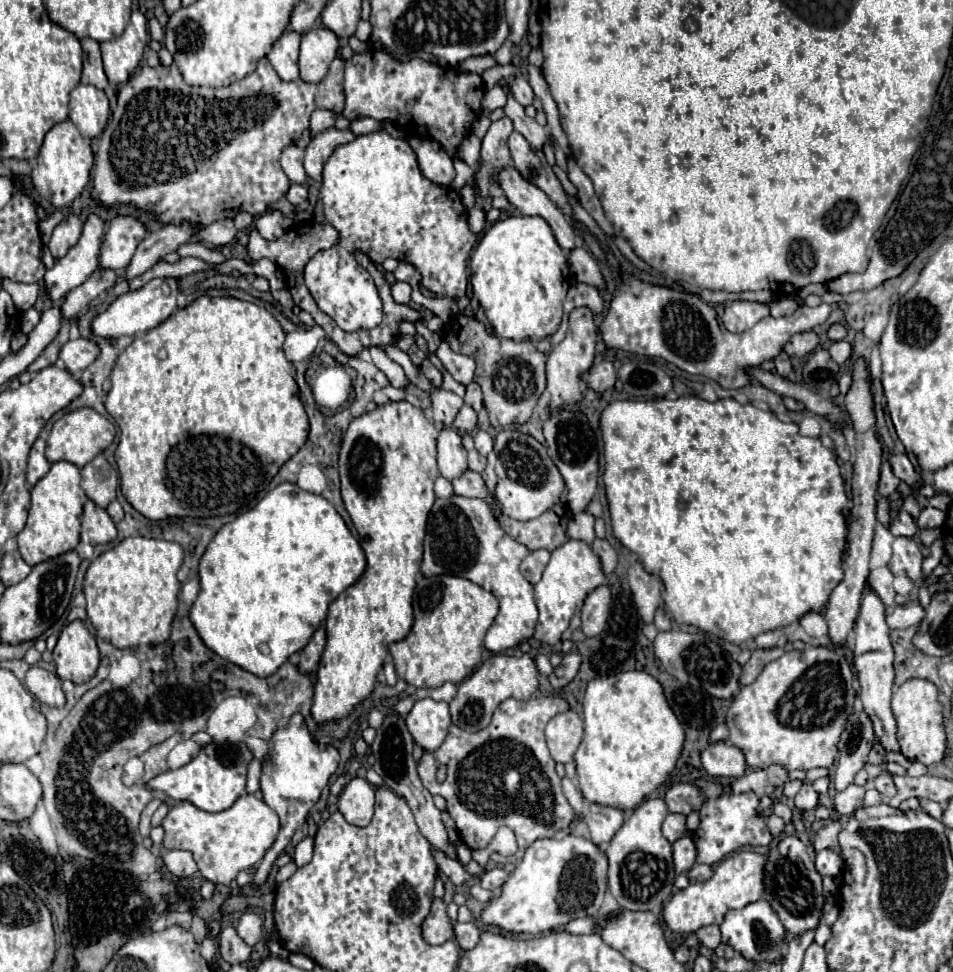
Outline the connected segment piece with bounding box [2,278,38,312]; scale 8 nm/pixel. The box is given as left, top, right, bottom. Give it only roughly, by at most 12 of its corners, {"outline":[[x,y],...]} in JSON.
{"outline":[[4,278],[2,288],[20,312],[32,308],[36,284],[20,284]]}

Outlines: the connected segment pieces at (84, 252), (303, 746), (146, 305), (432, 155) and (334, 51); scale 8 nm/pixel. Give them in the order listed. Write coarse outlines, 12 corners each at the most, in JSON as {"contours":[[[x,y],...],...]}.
{"contours":[[[92,214],[78,244],[44,274],[52,302],[98,268],[104,222]],[[294,714],[268,742],[263,800],[280,832],[260,860],[260,888],[338,768]],[[154,278],[92,322],[104,338],[136,336],[176,310],[178,278]],[[410,138],[424,176],[450,186],[452,158],[436,140]],[[328,28],[300,44],[300,78],[318,84],[338,56]]]}

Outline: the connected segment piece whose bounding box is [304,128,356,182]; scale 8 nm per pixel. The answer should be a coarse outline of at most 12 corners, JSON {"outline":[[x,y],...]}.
{"outline":[[328,128],[304,154],[306,174],[322,182],[330,154],[356,138],[352,130]]}

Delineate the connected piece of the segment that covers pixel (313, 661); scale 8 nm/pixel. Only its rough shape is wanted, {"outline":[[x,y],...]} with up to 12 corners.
{"outline":[[320,626],[300,652],[298,670],[312,674],[326,646],[326,632]]}

